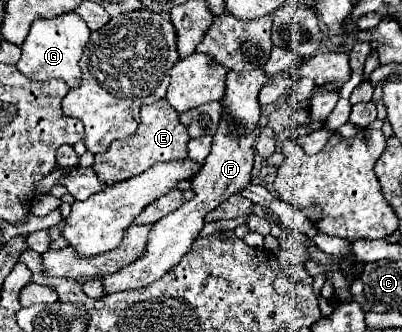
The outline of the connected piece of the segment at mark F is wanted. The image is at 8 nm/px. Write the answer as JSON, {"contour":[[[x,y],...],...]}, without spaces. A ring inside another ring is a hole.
{"contour":[[[223,112],[223,122],[219,122],[219,128],[213,136],[211,154],[207,156],[207,160],[205,160],[201,172],[195,176],[195,180],[191,180],[193,198],[189,202],[183,202],[169,216],[165,216],[153,224],[153,230],[149,234],[149,242],[147,242],[147,250],[139,260],[121,268],[115,274],[103,276],[105,292],[119,292],[119,290],[133,290],[133,288],[149,286],[151,282],[159,280],[159,276],[169,272],[175,264],[179,264],[179,260],[187,254],[187,250],[195,242],[199,230],[203,228],[205,214],[211,212],[213,208],[217,208],[221,202],[225,202],[231,194],[247,188],[247,184],[251,182],[253,144],[255,144],[255,132],[251,132],[251,136],[235,136],[235,132],[231,132],[231,124],[227,124],[227,112]]]}

